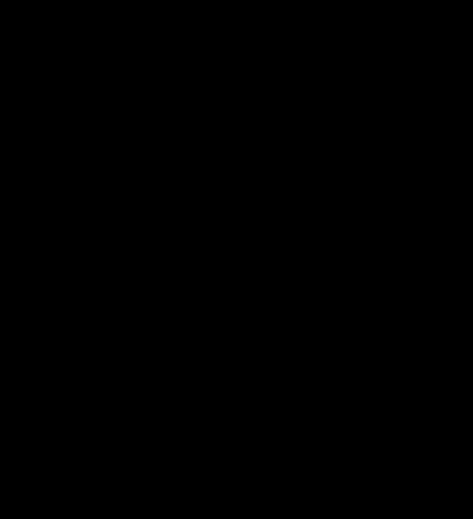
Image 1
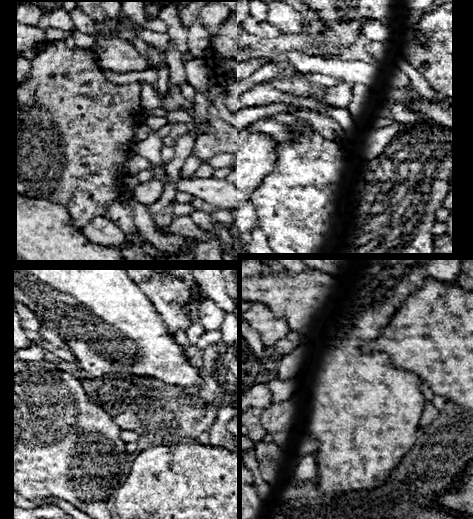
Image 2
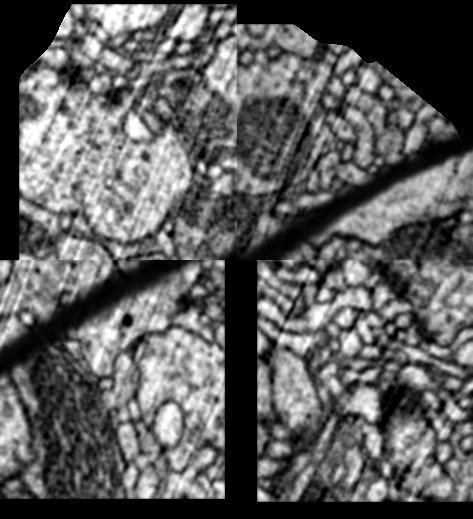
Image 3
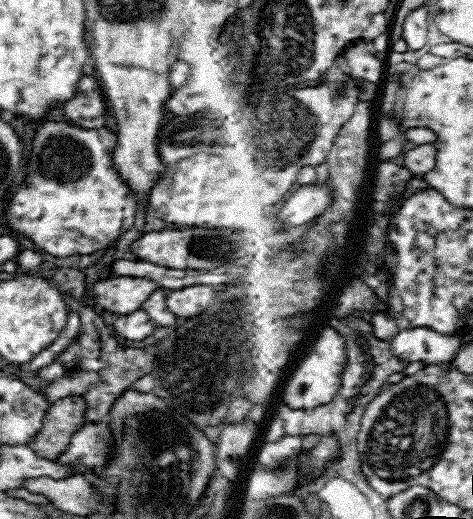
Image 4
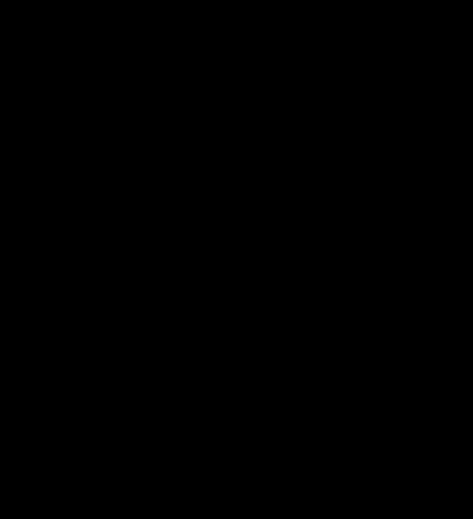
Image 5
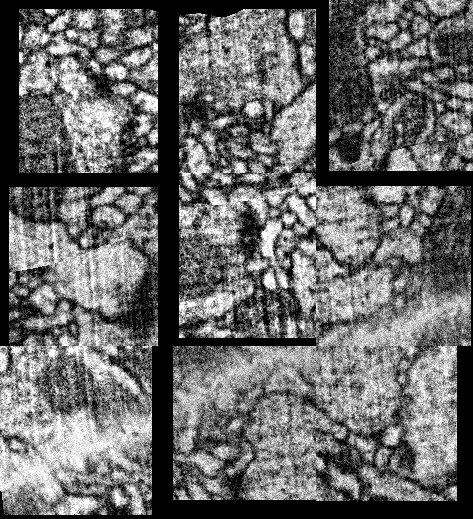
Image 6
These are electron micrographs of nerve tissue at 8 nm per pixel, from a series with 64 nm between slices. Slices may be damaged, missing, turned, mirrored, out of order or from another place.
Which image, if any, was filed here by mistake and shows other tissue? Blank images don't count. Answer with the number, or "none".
4

